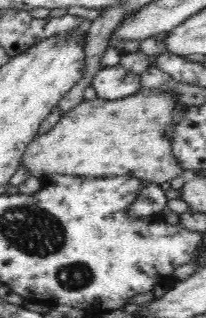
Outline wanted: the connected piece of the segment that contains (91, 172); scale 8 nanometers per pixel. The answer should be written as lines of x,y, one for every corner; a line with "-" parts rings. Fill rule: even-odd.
165,85
158,89
142,88
137,94
117,100
99,97
84,100
63,113
53,128
43,134
38,134
34,140
29,142
29,146
21,158
21,165
27,169
29,175
40,180
61,174
92,178
129,176
156,185
165,182
171,183
175,178
182,176
183,169
173,155
173,145
167,139
167,132
175,124
179,124
178,120
187,107
187,104
179,102
168,92

